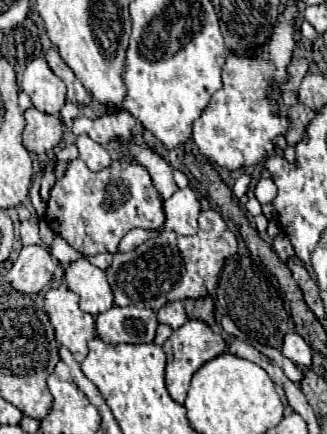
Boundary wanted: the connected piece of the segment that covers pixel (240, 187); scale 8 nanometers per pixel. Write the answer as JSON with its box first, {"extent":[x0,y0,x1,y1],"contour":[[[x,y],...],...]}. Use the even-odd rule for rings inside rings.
{"extent":[232,174,251,199],"contour":[[[246,174],[240,176],[232,188],[233,194],[240,199],[243,195],[246,194],[249,186],[251,184],[251,178]]]}

